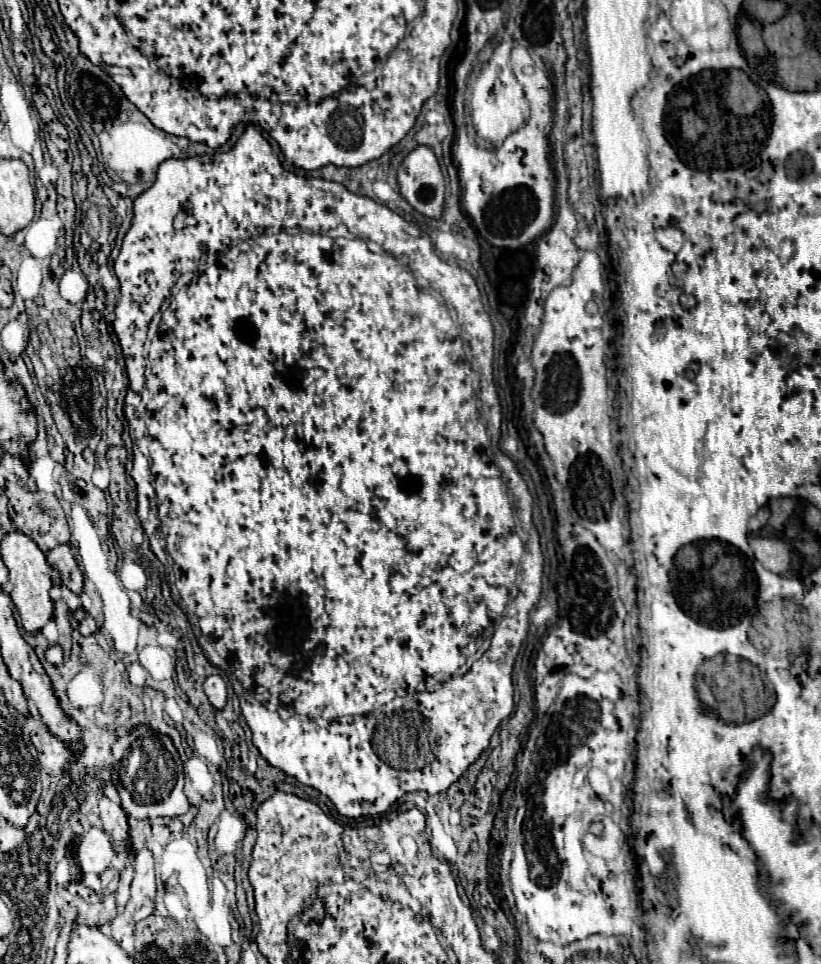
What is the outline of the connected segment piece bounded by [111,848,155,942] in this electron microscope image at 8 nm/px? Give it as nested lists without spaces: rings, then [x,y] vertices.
[[[145,848],[135,854],[135,874],[131,882],[131,898],[125,910],[117,914],[117,918],[111,922],[111,934],[117,942],[121,942],[123,936],[131,936],[135,924],[147,918],[155,910],[153,898],[155,898],[153,856]]]

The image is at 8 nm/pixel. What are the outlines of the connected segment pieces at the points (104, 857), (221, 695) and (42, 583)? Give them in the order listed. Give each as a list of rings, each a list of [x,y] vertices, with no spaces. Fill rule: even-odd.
[[[91,828],[87,834],[83,834],[77,846],[77,862],[81,864],[83,872],[93,874],[101,874],[111,866],[113,846],[101,828]]]
[[[217,674],[207,676],[205,682],[203,682],[203,690],[205,690],[209,702],[211,702],[217,710],[221,710],[221,708],[225,706],[225,700],[227,700],[227,686],[225,686],[225,682],[223,682],[221,676],[217,676]]]
[[[9,532],[3,540],[1,540],[1,554],[3,554],[3,562],[9,568],[9,584],[11,584],[11,598],[15,602],[15,608],[21,614],[23,620],[23,628],[27,634],[35,634],[39,632],[53,616],[53,600],[49,596],[51,590],[51,566],[45,560],[45,554],[41,552],[41,548],[27,538],[21,532]]]

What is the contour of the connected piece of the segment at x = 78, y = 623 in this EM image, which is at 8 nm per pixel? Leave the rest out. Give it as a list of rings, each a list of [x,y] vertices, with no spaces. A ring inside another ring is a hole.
[[[77,610],[77,612],[73,614],[73,618],[71,618],[71,624],[73,624],[73,628],[77,628],[83,636],[89,636],[89,634],[93,634],[93,632],[97,630],[95,620],[93,620],[85,610]]]

